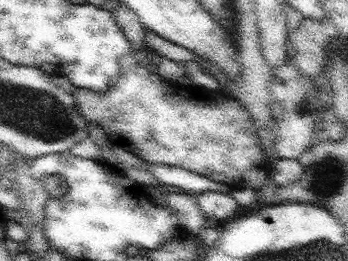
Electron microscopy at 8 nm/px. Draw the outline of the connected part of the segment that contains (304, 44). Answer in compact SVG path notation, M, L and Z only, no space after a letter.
M304 18L291 36L298 71L304 77L320 80L319 75L327 59L326 47L330 41L325 26L317 19Z

